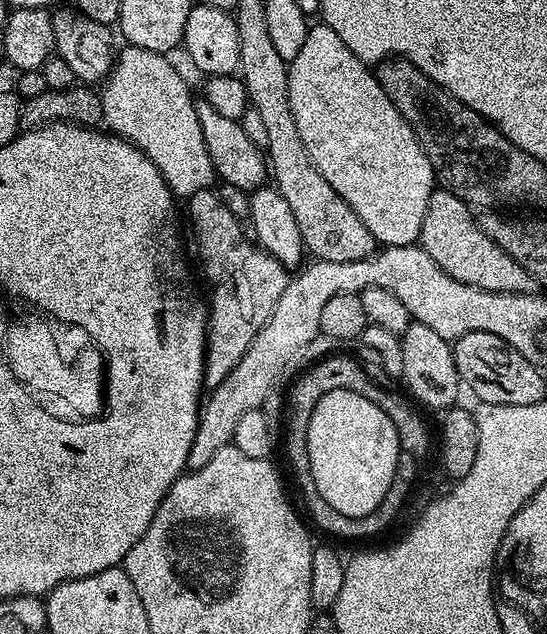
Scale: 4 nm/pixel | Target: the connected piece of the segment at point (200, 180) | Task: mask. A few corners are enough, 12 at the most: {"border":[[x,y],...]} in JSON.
{"border":[[131,45],[100,89],[103,124],[177,198],[216,174],[196,99],[167,54]]}

